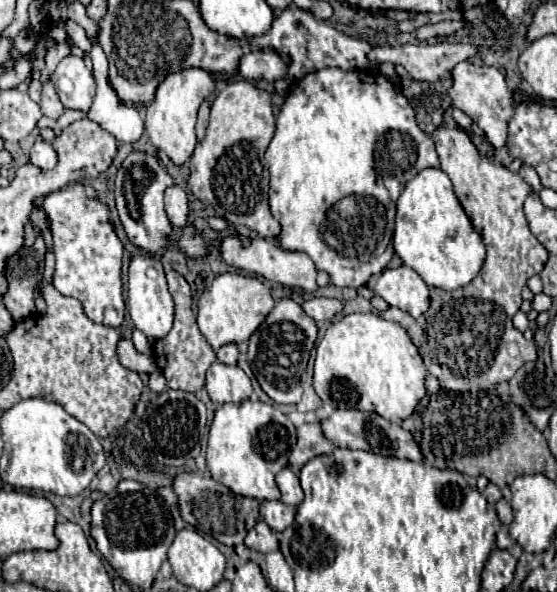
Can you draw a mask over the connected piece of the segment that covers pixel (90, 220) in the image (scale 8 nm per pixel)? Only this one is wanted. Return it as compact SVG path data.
M66 185L44 197L42 209L48 217L48 225L54 237L56 269L52 285L62 293L78 299L84 313L94 323L104 323L106 309L116 309L118 317L124 317L122 297L122 241L118 239L114 225L110 223L110 209L98 199L98 193L90 185Z

